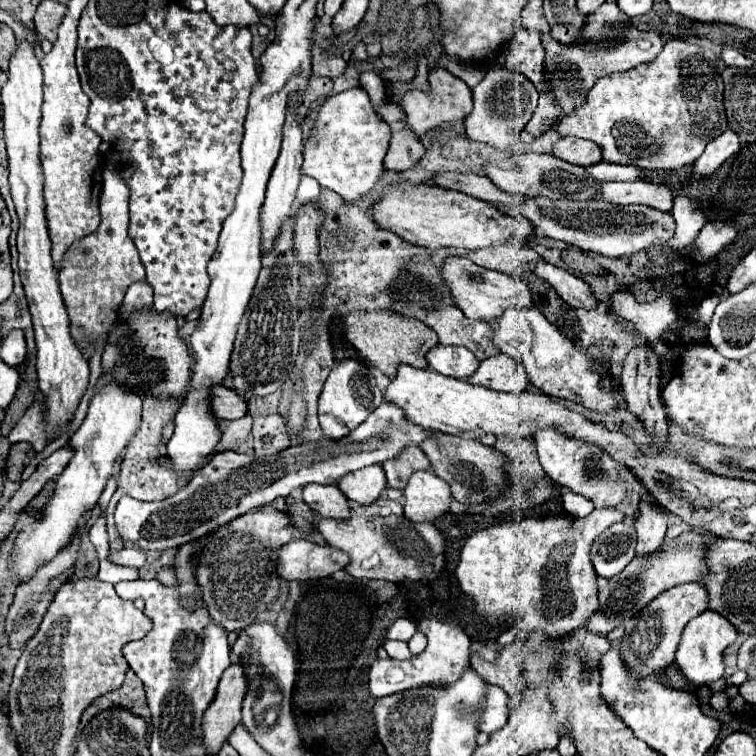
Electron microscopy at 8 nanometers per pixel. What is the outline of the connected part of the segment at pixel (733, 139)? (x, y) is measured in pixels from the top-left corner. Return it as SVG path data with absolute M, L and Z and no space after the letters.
M727 129L725 133L707 143L703 155L693 163L693 175L711 177L723 165L723 161L727 161L733 153L739 151L739 147L739 137L731 129Z

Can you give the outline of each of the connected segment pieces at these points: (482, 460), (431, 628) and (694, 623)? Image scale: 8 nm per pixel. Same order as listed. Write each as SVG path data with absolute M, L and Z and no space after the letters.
M431 433L431 437L427 437L427 441L423 441L423 445L419 447L431 461L433 473L449 483L453 497L461 503L497 499L499 491L503 489L503 481L507 481L501 469L505 465L505 455L495 451L493 447L485 447L477 439L469 441L447 433Z
M425 619L419 623L419 629L427 635L429 643L427 649L419 655L411 655L409 659L375 659L369 667L369 691L373 697L385 697L393 695L411 687L421 687L421 685L449 685L459 677L463 671L463 665L469 661L469 647L471 639L467 633L461 629L457 623L443 623L441 619Z
M707 609L687 623L679 649L677 649L677 655L675 655L675 661L681 667L681 671L685 673L685 677L695 685L717 681L723 677L723 651L735 639L737 639L737 629L727 621L727 617Z

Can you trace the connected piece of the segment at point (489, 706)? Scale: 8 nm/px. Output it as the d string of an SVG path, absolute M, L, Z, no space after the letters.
M487 687L487 701L479 719L479 729L483 729L485 733L495 733L503 729L503 725L509 719L507 703L509 703L509 697L503 689Z

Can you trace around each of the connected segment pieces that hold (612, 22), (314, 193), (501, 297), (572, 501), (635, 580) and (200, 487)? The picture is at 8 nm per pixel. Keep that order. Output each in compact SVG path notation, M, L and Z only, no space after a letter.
M605 1L595 13L587 17L587 27L573 47L561 45L549 35L543 35L547 79L561 105L561 117L583 105L587 91L599 77L615 71L627 71L641 63L651 63L663 51L663 45L665 41L657 31L625 31L623 13L613 1Z
M301 175L301 183L299 183L299 189L297 189L297 201L295 201L295 207L303 207L305 203L315 203L317 197L319 197L319 183L313 179L313 177L307 177L307 175Z
M447 257L439 271L441 281L447 285L449 295L453 303L471 319L479 321L491 321L493 317L499 317L499 313L507 307L531 307L531 291L527 283L513 279L499 271L489 271L483 267L477 267L473 261L465 257Z
M565 491L563 497L561 497L561 501L563 501L565 511L569 515L575 515L575 517L585 517L587 513L591 513L595 509L593 501L589 501L587 497L583 497L579 493L573 493L573 491Z
M689 529L689 531L683 531L677 539L671 539L671 541L663 541L659 553L651 553L651 557L635 557L619 575L611 577L611 579L597 579L597 587L599 587L599 609L597 613L591 617L587 629L591 629L593 633L599 633L599 635L607 635L611 629L619 627L621 625L621 619L623 617L631 617L635 613L639 613L651 599L655 599L661 591L665 589L671 589L679 583L689 583L689 581L699 581L699 577L703 577L703 549L707 545L711 545L711 541L715 541L719 537L715 537L713 533L707 533L705 529Z
M381 403L371 411L367 421L355 427L347 437L321 437L317 441L299 443L275 457L247 457L235 451L221 451L203 469L199 469L185 487L163 501L149 503L121 497L115 509L115 527L123 543L139 545L143 551L179 547L185 541L213 533L235 517L271 503L275 497L287 497L297 487L307 483L331 483L355 469L381 465L385 459L395 457L403 447L419 445L427 435L429 431L419 425L411 425L397 405Z

